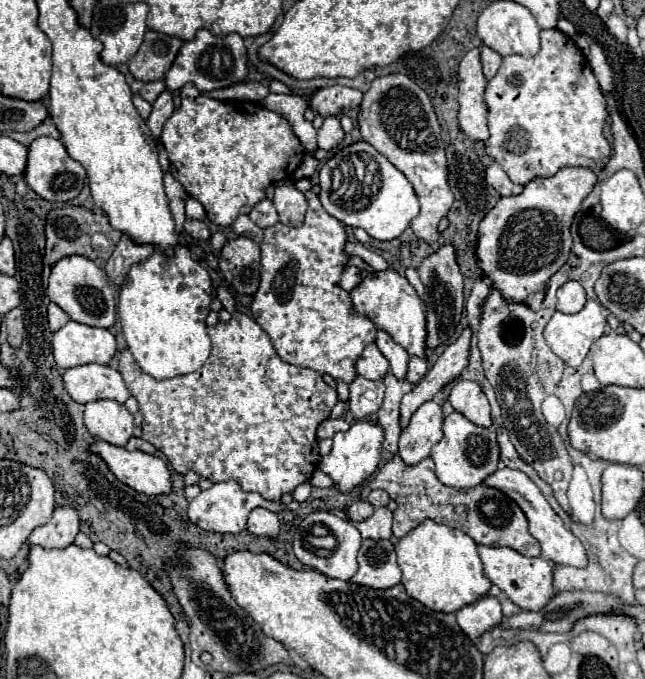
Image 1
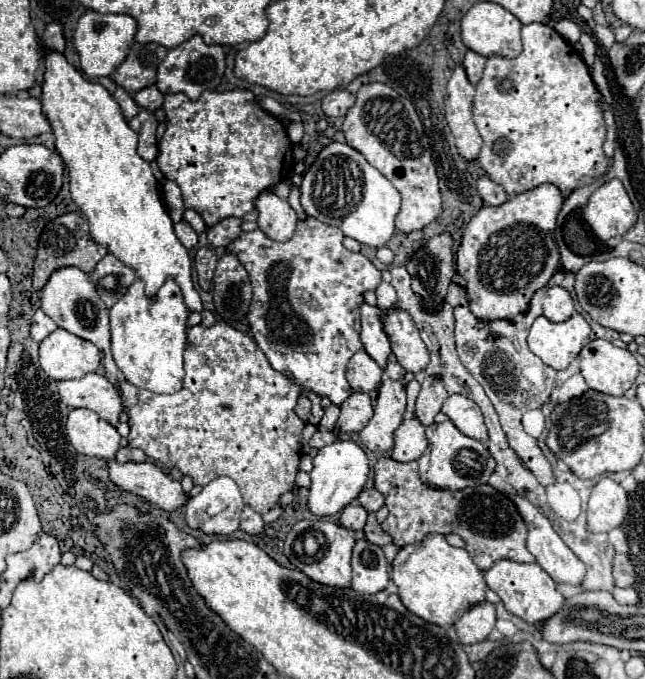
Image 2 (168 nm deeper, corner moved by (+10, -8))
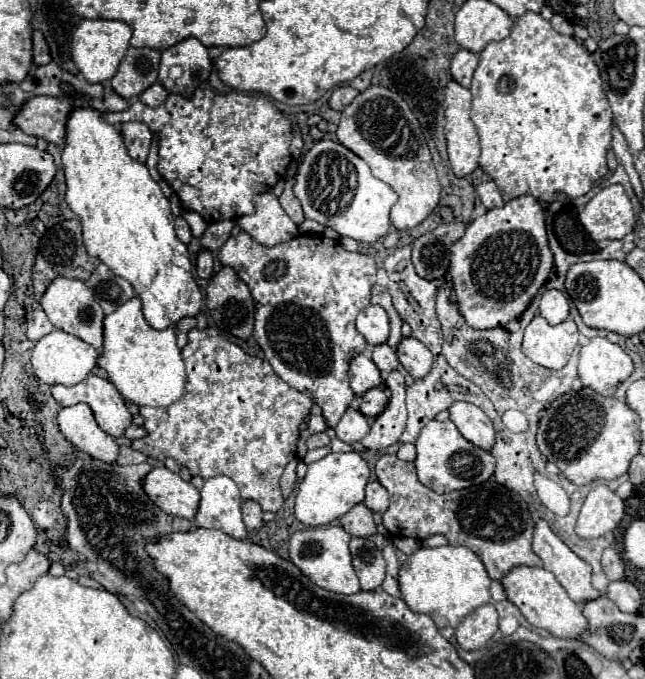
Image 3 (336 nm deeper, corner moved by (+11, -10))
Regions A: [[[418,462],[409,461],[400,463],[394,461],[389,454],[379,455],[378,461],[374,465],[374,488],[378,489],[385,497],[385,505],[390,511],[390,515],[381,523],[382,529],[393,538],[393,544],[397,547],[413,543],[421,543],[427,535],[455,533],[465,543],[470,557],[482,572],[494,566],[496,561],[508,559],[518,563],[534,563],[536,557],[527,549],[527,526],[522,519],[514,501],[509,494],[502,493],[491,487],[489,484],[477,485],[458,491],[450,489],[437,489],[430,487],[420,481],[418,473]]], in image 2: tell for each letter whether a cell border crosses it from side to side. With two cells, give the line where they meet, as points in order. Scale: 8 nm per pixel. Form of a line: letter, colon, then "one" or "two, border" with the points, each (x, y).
A: one

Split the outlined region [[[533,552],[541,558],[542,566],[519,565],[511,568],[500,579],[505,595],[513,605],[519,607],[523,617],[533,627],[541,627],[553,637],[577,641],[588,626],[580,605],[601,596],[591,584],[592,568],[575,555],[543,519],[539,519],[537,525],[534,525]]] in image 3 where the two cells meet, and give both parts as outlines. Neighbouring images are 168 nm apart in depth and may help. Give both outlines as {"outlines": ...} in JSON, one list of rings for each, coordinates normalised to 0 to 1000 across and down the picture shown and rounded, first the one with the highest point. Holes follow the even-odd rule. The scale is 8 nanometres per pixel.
{"outlines":[[[[842,764],[828,773],[826,813],[839,822],[845,839],[860,847],[887,885],[896,891],[932,878],[916,860],[919,845],[913,831],[891,817]]],[[[805,832],[788,841],[775,853],[786,882],[805,894],[811,909],[826,920],[839,923],[854,932],[857,938],[870,941],[887,941],[895,944],[901,932],[909,929],[912,922],[910,912],[904,906],[899,891],[887,885],[879,870],[873,867],[870,859],[864,856],[860,847],[839,835],[823,835],[819,832]]]]}

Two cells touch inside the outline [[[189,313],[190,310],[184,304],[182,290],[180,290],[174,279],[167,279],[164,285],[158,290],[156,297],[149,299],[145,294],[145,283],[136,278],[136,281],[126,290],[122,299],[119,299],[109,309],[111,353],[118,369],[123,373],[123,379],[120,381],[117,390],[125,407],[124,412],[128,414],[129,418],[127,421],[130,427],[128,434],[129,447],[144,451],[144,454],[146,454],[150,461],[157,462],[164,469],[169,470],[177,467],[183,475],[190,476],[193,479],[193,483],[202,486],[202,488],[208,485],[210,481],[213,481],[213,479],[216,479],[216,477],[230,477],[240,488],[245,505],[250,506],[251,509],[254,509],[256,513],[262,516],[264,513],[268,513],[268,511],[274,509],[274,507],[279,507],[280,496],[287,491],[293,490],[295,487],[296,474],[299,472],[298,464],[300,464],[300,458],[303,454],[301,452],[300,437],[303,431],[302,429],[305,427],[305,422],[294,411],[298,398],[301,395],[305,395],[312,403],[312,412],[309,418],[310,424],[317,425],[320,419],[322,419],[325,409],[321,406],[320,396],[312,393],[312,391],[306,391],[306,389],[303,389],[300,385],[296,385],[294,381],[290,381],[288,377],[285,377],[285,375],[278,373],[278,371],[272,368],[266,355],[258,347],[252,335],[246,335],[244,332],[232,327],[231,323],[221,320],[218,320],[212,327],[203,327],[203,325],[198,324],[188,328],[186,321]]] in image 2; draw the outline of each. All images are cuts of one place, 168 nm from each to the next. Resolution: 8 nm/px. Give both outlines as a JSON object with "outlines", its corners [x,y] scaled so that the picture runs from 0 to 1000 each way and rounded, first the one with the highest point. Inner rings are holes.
{"outlines":[[[[211,409],[189,440],[169,455],[172,520],[194,561],[245,580],[274,579],[282,573],[293,461],[282,427],[270,411],[259,411],[242,437],[231,440],[225,433],[225,417]]],[[[338,471],[329,482],[301,479],[290,487],[288,507],[284,520],[287,555],[274,579],[245,580],[217,573],[192,558],[186,561],[181,574],[200,616],[200,658],[223,664],[233,679],[254,691],[274,688],[313,719],[335,703],[357,703],[372,719],[380,744],[406,760],[433,747],[434,730],[457,717],[470,669],[465,644],[473,629],[473,622],[456,605],[459,592],[467,582],[482,591],[479,623],[491,626],[504,608],[498,586],[426,546],[392,495],[366,486],[358,476]]]]}

